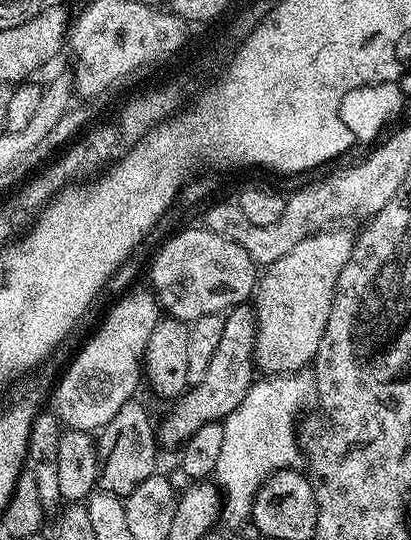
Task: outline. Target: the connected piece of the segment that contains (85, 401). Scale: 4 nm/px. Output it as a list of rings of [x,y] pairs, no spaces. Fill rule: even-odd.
[[[127,292],[113,302],[112,305],[115,305],[111,307],[110,314],[103,319],[102,326],[98,325],[85,338],[84,344],[77,350],[61,374],[60,380],[53,390],[52,401],[58,404],[56,416],[63,426],[87,431],[101,431],[110,422],[112,415],[116,415],[116,411],[120,411],[124,402],[131,400],[137,394],[134,392],[138,389],[138,377],[140,381],[144,373],[146,344],[160,319],[160,306],[153,292],[134,292]]]

